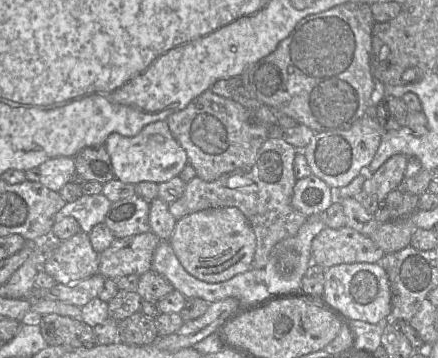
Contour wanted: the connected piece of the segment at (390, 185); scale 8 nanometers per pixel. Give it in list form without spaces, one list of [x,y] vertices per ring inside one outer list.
[[[396,154],[386,160],[373,174],[366,177],[362,187],[362,194],[376,196],[384,201],[389,192],[397,189],[405,179],[405,169],[408,157]]]

